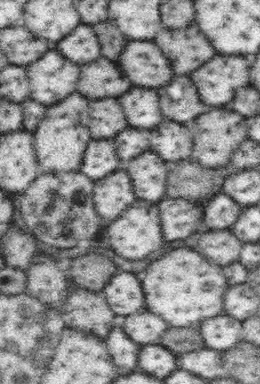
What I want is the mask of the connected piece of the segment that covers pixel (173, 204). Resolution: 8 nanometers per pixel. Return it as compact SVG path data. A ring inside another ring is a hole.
M162 199L160 203L160 219L162 219L162 235L166 241L178 241L178 239L186 239L194 225L196 219L196 207L194 203L182 199L182 201L174 201L174 199Z

